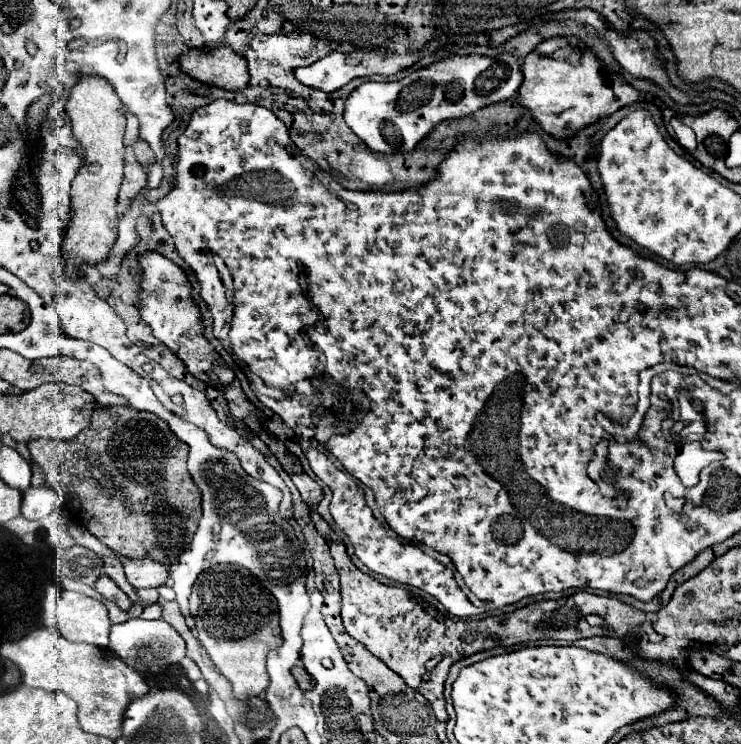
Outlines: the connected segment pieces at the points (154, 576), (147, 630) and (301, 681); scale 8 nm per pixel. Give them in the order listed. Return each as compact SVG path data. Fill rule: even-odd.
M120 558L120 562L128 568L128 582L140 590L140 588L160 588L168 580L168 570L160 562L152 562L150 558L142 560L128 560Z
M130 618L122 624L114 624L110 630L110 652L114 652L128 668L138 674L156 674L164 672L168 666L178 664L186 656L186 644L182 636L162 618L160 620L142 620Z
M296 666L296 668L292 668L292 676L296 678L296 682L298 682L298 686L302 688L302 690L312 690L314 688L314 678L302 668L302 666Z

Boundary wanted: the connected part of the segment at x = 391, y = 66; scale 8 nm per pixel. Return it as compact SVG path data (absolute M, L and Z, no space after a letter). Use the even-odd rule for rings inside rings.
M332 52L324 58L320 58L318 62L306 66L306 68L298 68L296 70L296 78L304 84L304 86L312 86L312 88L318 88L318 90L324 90L324 92L334 92L338 88L342 88L344 84L348 84L352 78L358 78L358 76L372 76L372 74L384 74L384 76L390 76L390 74L396 74L398 70L402 68L408 68L416 62L416 54L404 54L404 56L398 56L398 54L392 54L390 58L388 56L380 56L376 52L350 52L350 54L340 54L340 52Z

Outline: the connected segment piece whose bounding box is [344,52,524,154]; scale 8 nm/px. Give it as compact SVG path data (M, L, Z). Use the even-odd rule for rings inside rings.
M512 52L498 58L480 54L454 54L398 82L364 82L344 102L344 120L352 132L374 152L410 152L438 122L462 118L474 110L516 96L524 82L522 66ZM410 86L410 102L400 102L402 90Z

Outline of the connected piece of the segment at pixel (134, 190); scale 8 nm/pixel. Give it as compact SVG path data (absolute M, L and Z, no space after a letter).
M128 162L124 166L124 182L120 186L118 196L120 208L128 208L144 188L146 188L146 170L138 162Z

